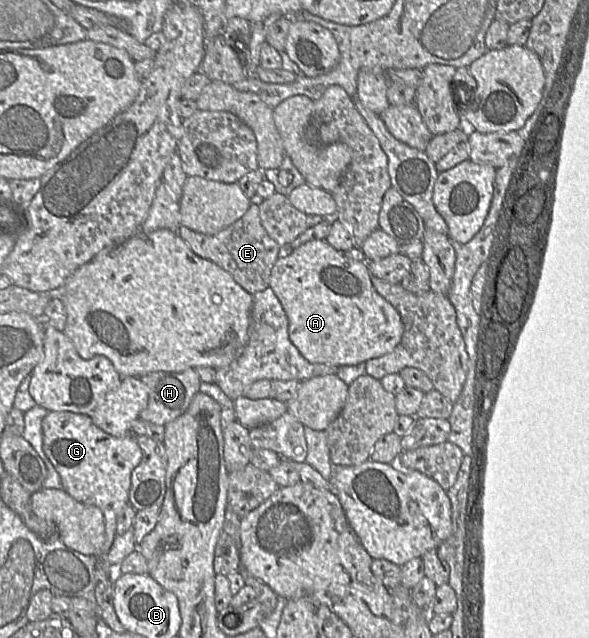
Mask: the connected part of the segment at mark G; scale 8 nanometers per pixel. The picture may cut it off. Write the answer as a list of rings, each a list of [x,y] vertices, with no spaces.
[[[49,412],[42,422],[43,450],[59,473],[63,487],[76,501],[99,507],[105,518],[106,540],[100,557],[97,557],[96,579],[111,580],[119,575],[118,566],[110,566],[106,555],[117,537],[117,519],[129,504],[129,490],[133,470],[142,460],[142,450],[132,434],[114,437],[99,427],[86,414]]]

